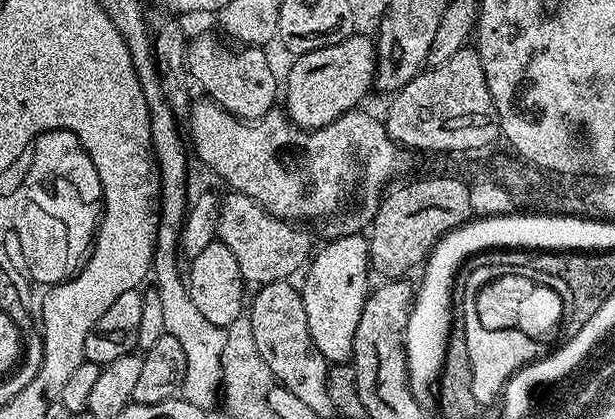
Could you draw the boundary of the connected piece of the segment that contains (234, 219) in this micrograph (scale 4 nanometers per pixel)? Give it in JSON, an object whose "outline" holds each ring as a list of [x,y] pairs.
{"outline":[[[229,191],[220,202],[220,217],[216,235],[219,243],[234,254],[238,270],[242,270],[245,285],[263,286],[279,280],[291,281],[296,271],[309,263],[314,248],[304,244],[303,227],[271,216],[262,205],[246,194]]]}

